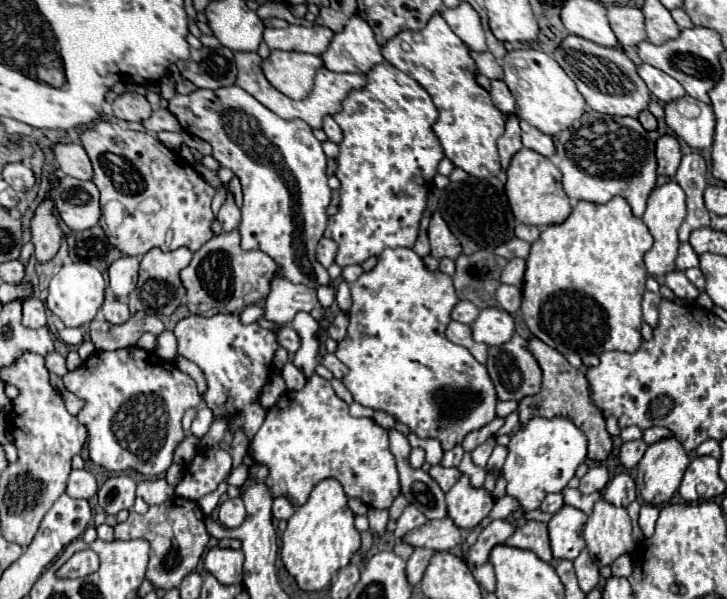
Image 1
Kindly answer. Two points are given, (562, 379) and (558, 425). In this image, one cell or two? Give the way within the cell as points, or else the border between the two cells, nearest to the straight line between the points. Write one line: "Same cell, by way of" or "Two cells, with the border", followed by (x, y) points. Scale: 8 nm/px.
Two cells, with the border (520, 423), (524, 423), (524, 421), (530, 420), (535, 416), (571, 417), (571, 420), (582, 429), (587, 437), (588, 458)

